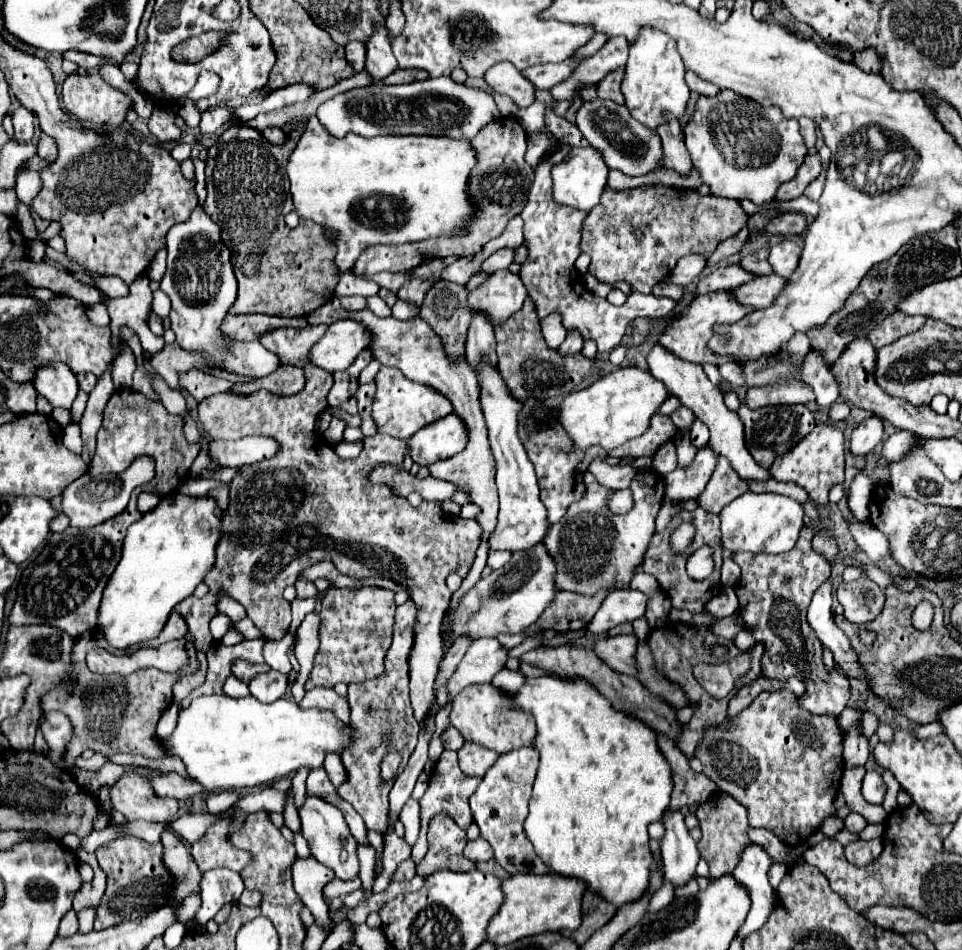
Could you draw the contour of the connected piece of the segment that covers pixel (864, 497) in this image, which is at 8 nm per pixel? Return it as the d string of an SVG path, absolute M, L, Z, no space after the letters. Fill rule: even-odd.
M856 475L856 479L852 481L850 489L848 489L848 507L854 513L854 517L862 523L870 521L868 515L868 501L870 501L870 493L872 493L872 481L866 475Z

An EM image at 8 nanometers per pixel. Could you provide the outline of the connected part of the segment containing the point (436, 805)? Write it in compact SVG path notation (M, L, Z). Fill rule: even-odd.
M444 751L442 757L438 759L434 771L432 771L432 777L430 777L430 783L428 783L428 789L426 793L419 801L420 805L420 832L418 841L414 843L412 847L412 861L414 863L420 863L424 859L428 851L428 841L427 841L427 831L429 827L429 822L436 815L436 813L450 813L450 817L462 827L466 829L470 823L472 823L472 811L469 805L469 798L476 789L478 785L482 783L482 777L466 777L460 767L458 767L458 757L454 751ZM454 777L462 783L458 785L458 781L454 781ZM456 791L456 793L454 793Z

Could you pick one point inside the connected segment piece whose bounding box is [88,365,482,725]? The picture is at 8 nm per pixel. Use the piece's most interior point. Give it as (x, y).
(285, 514)

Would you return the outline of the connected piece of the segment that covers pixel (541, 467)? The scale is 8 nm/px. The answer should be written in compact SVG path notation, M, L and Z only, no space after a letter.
M544 425L538 433L530 436L528 433L522 433L522 427L520 427L520 439L526 445L528 457L536 467L536 475L538 475L538 481L540 481L542 503L548 509L548 523L554 525L562 519L568 505L578 501L582 497L582 493L586 491L584 481L582 481L582 471L588 469L592 459L596 459L596 457L604 459L604 455L608 455L608 453L604 449L598 449L598 447L578 453L578 451L572 449L572 441L570 441L564 429L562 427L550 427L550 425Z

